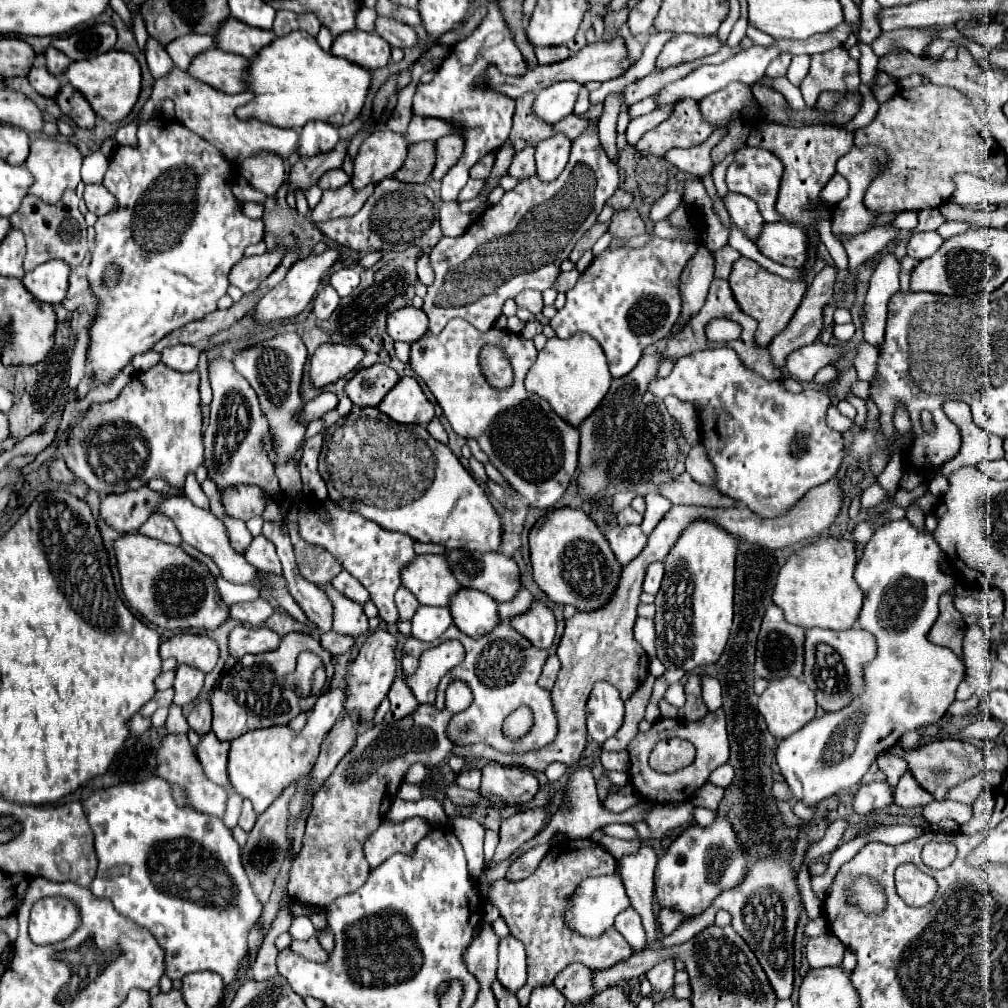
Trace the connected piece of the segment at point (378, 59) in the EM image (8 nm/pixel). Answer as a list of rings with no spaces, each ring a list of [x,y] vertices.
[[[355,29],[353,33],[343,33],[333,41],[331,53],[343,57],[363,69],[375,71],[385,67],[391,57],[391,47],[377,33],[365,33]]]

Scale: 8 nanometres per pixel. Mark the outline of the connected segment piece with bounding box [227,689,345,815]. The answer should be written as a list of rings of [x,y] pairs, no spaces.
[[[341,689],[327,691],[319,695],[317,703],[309,711],[307,725],[297,733],[289,725],[275,725],[265,729],[255,729],[235,739],[229,749],[229,779],[231,789],[245,799],[251,799],[255,813],[263,813],[285,787],[289,787],[299,777],[307,775],[313,769],[313,761],[317,761],[319,747],[327,733],[341,717],[341,705],[345,703],[345,693]]]

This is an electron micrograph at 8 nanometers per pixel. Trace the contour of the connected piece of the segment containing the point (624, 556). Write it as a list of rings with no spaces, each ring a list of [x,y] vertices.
[[[613,525],[605,529],[605,537],[621,565],[627,565],[629,561],[633,561],[647,543],[647,535],[643,535],[639,525],[629,525],[629,527]]]

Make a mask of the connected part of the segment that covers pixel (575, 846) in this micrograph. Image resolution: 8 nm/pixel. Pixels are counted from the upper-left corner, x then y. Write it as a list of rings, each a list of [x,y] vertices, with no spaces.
[[[565,839],[543,857],[535,873],[529,875],[527,879],[517,883],[499,879],[493,883],[493,889],[487,899],[493,905],[497,905],[501,917],[507,921],[511,929],[511,935],[519,939],[527,949],[527,981],[515,993],[521,1007],[527,1005],[533,987],[551,983],[555,975],[571,963],[583,963],[589,969],[609,969],[633,955],[631,947],[617,929],[609,929],[609,933],[603,933],[603,937],[587,939],[587,937],[577,937],[577,933],[569,933],[569,929],[565,929],[565,923],[561,921],[561,909],[565,909],[565,897],[569,897],[569,893],[573,893],[573,889],[583,879],[613,875],[613,871],[615,871],[615,859],[611,853],[601,849],[601,845],[597,845],[591,839]]]

